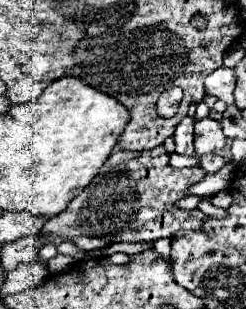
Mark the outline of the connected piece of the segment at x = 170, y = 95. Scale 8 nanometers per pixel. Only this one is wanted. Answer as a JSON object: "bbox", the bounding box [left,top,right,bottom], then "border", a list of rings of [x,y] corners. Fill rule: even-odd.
{"bbox":[157,87,183,117],"border":[[[173,87],[161,93],[159,101],[157,101],[157,115],[159,117],[173,117],[177,113],[177,107],[183,99],[183,89],[181,87]]]}

